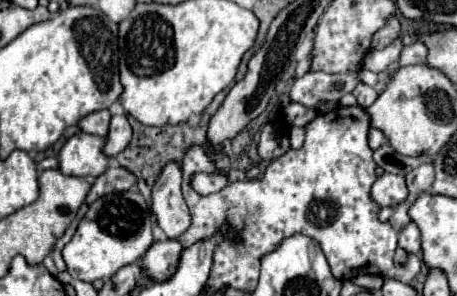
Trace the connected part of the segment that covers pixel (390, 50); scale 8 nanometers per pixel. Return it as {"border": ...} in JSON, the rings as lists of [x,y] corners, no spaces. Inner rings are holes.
{"border":[[[398,35],[394,39],[394,43],[390,43],[386,49],[382,51],[370,51],[370,55],[366,55],[366,59],[362,61],[362,67],[370,69],[370,71],[384,71],[388,69],[390,65],[396,63],[396,59],[400,57],[402,53],[402,35]]]}

